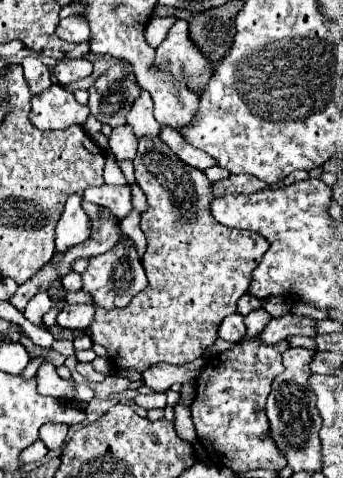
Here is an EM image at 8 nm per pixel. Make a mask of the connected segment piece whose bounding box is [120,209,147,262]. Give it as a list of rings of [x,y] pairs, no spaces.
[[[133,209],[121,222],[121,231],[126,234],[136,245],[140,261],[146,251],[147,241],[144,233],[140,229],[140,213]]]

